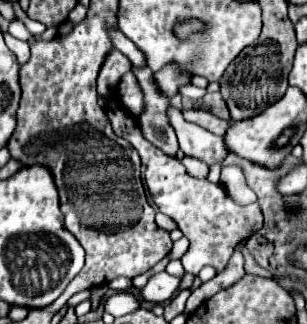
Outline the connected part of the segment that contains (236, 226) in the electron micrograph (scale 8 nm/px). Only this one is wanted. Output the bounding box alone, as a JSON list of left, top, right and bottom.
[97,49,263,275]

